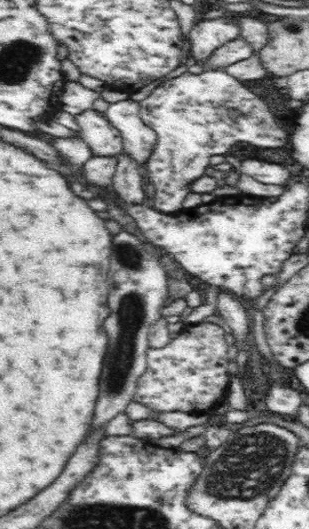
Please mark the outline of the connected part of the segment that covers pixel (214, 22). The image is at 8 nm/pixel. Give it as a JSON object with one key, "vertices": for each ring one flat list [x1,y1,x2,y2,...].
{"vertices":[[229,16,199,20,188,33,191,56,202,63,214,49,241,38,239,24]]}

